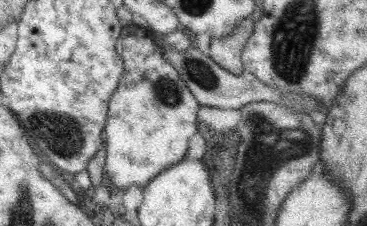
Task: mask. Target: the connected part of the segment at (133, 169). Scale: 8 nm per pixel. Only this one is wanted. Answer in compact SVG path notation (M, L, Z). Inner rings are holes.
M131 23L120 30L120 37L114 46L116 55L121 58L123 72L108 100L102 135L106 149L104 171L115 187L128 188L131 184L143 187L155 175L184 158L189 138L197 132L196 113L200 106L195 102L191 90L179 79L176 70L163 58L151 35L147 27Z

